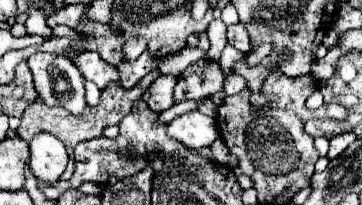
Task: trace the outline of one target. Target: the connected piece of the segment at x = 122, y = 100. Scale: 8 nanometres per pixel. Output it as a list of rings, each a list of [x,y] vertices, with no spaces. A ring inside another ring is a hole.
[[[160,70],[150,72],[148,76],[144,76],[144,78],[138,82],[138,86],[134,86],[134,88],[130,88],[130,90],[124,90],[124,88],[120,88],[118,84],[110,82],[110,86],[106,86],[106,90],[102,90],[102,94],[100,94],[100,104],[98,104],[98,106],[86,106],[80,116],[70,114],[66,108],[46,106],[46,104],[38,98],[36,102],[32,102],[32,104],[24,110],[24,114],[22,114],[22,118],[20,118],[22,124],[20,124],[20,128],[18,128],[16,132],[18,132],[20,138],[28,138],[28,140],[34,138],[34,134],[38,134],[38,132],[48,132],[48,134],[54,134],[56,138],[60,138],[60,140],[64,142],[64,146],[66,146],[68,156],[70,156],[68,168],[66,168],[66,172],[62,174],[62,180],[68,180],[68,178],[74,174],[74,146],[80,144],[80,142],[84,142],[84,140],[100,138],[100,136],[102,136],[102,130],[104,130],[106,126],[118,124],[118,122],[130,112],[132,104],[134,104],[138,98],[142,98],[144,90],[146,90],[160,74],[162,74]]]

